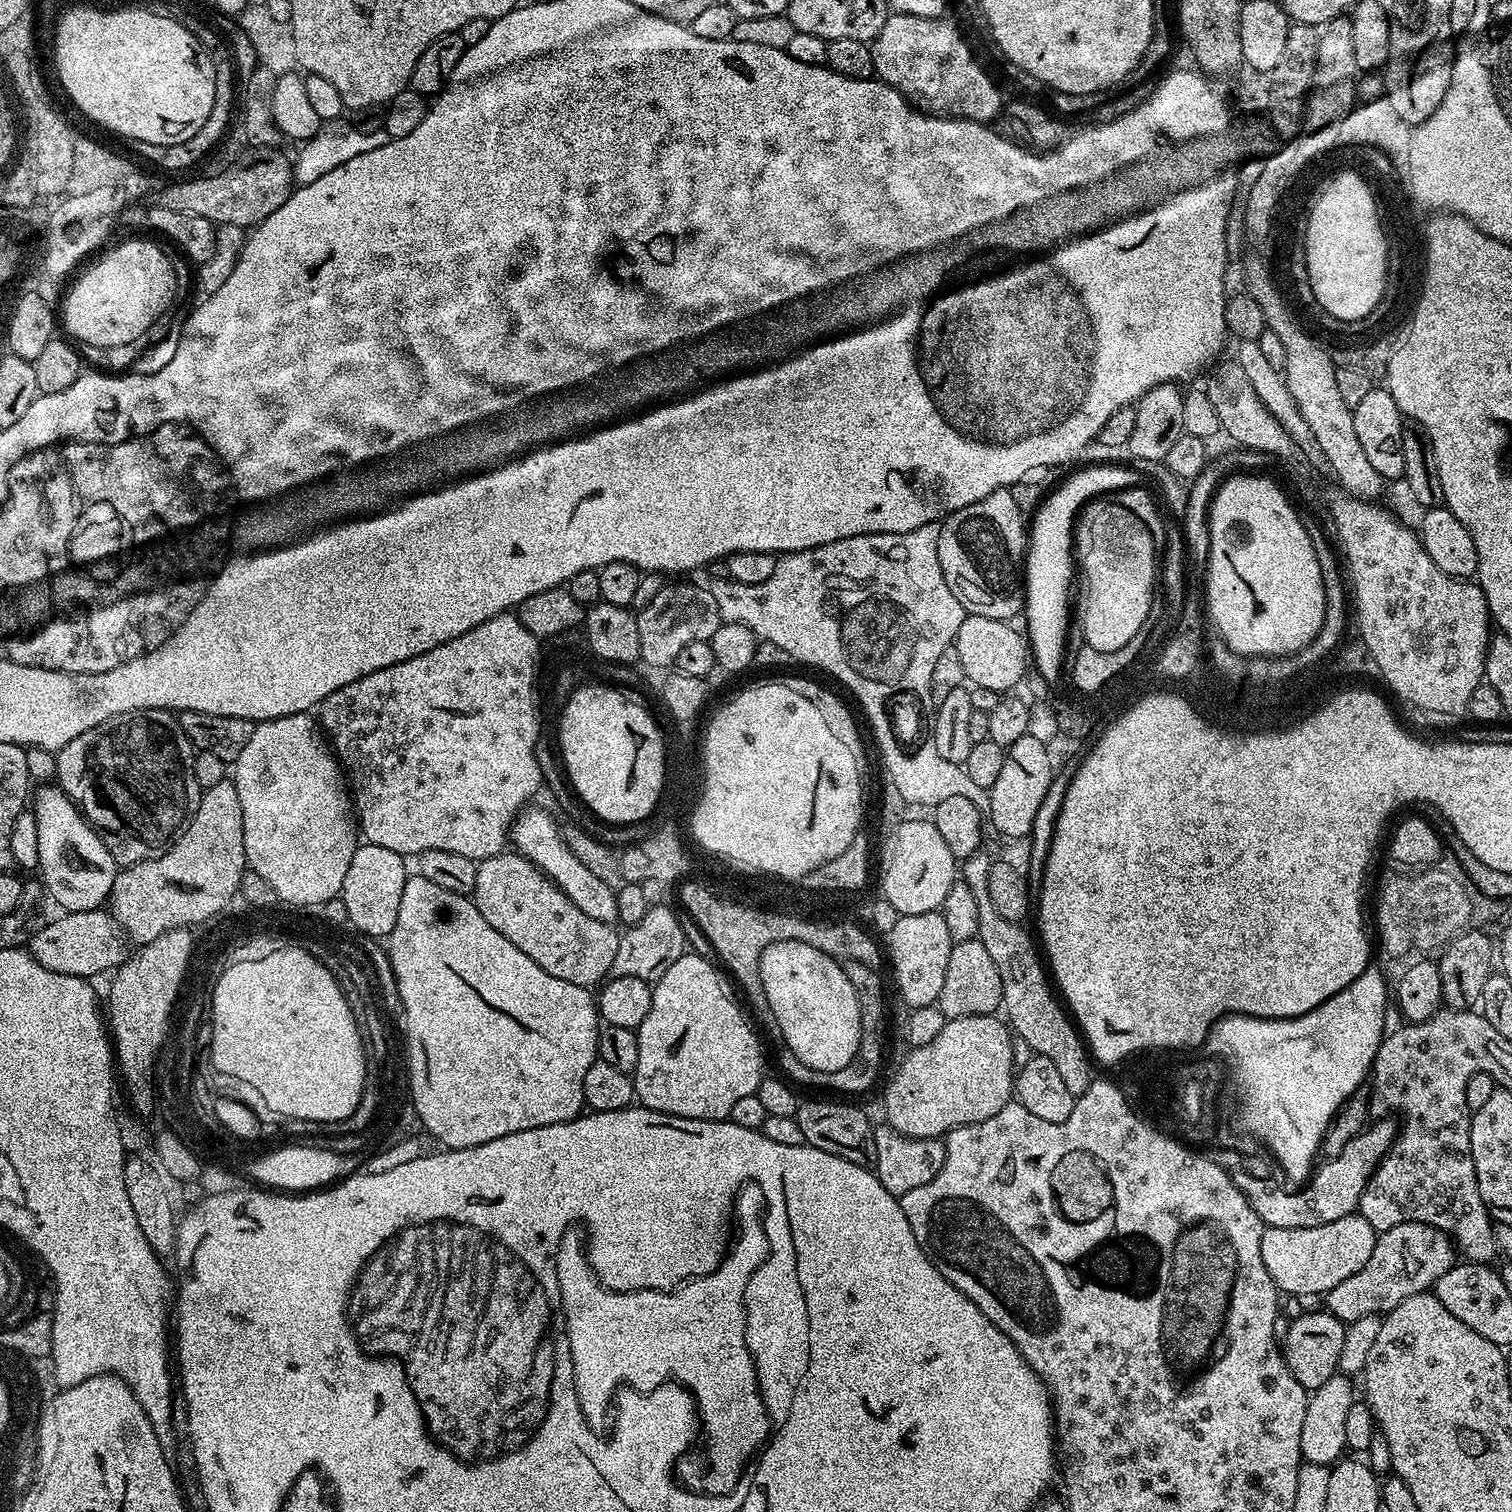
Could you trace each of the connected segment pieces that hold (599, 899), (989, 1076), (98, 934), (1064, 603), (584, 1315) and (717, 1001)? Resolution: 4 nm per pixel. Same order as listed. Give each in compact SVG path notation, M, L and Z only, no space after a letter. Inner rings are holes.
M525 807L512 825L510 840L515 851L544 871L563 890L566 898L582 910L582 914L594 918L594 922L615 925L619 921L617 889L606 886L606 882L599 880L589 868L582 866L582 862L578 862L578 858L574 858L574 852L564 841L561 825L556 825L555 818L546 809L532 807Z
M999 1015L945 1019L938 1038L934 1038L934 1042L926 1042L926 1046L911 1049L907 1053L909 1056L901 1062L900 1069L893 1074L892 1081L884 1092L887 1127L910 1138L935 1140L947 1136L956 1128L994 1118L998 1110L1014 1100L1014 1069L1017 1063L1013 1056L1013 1043L1013 1033Z
M100 908L85 912L64 912L57 920L47 924L48 921L36 929L26 948L42 967L58 974L93 978L92 976L100 976L103 972L111 973L118 966L120 955L126 949L116 921Z
M1096 464L1093 468L1084 468L1064 480L1053 492L1049 491L1040 502L1030 520L1030 535L1026 553L1026 639L1030 645L1030 656L1034 668L1048 684L1060 680L1060 671L1064 668L1064 643L1068 640L1068 591L1074 584L1074 529L1076 521L1085 504L1093 503L1097 498L1107 497L1124 488L1132 488L1141 483L1140 476L1132 468L1123 468L1120 464Z
M760 1183L742 1185L734 1205L734 1239L723 1262L710 1274L667 1292L612 1292L604 1288L588 1266L586 1242L579 1227L564 1232L556 1249L557 1278L561 1282L572 1280L580 1291L561 1291L560 1302L568 1311L568 1320L576 1316L568 1328L572 1328L571 1348L576 1348L576 1372L584 1376L579 1396L584 1400L582 1412L588 1412L588 1420L600 1424L605 1408L621 1386L651 1392L669 1382L684 1385L696 1402L698 1424L705 1436L704 1460L708 1463L707 1468L693 1454L677 1461L675 1475L689 1492L706 1496L735 1492L750 1461L770 1436L768 1411L756 1380L756 1361L746 1346L744 1321L746 1286L768 1256L765 1209Z
M685 954L682 958L678 958L678 962L674 962L674 966L670 966L670 970L666 970L666 974L662 974L662 978L655 981L652 990L652 1001L650 1002L650 1014L646 1014L646 1018L641 1022L639 1028L636 1029L636 1037L638 1038L638 1066L634 1073L634 1096L643 1107L655 1112L665 1112L671 1116L681 1116L691 1120L726 1120L731 1108L737 1102L747 1096L756 1095L756 1088L766 1075L764 1052L760 1049L759 1038L756 1037L757 1029L755 1027L752 1029L748 1025L749 1017L747 1015L744 1017L740 1013L739 1006L732 1001L731 994L724 989L724 980L720 977L721 969L711 959L709 960L704 956L692 956L692 954Z

